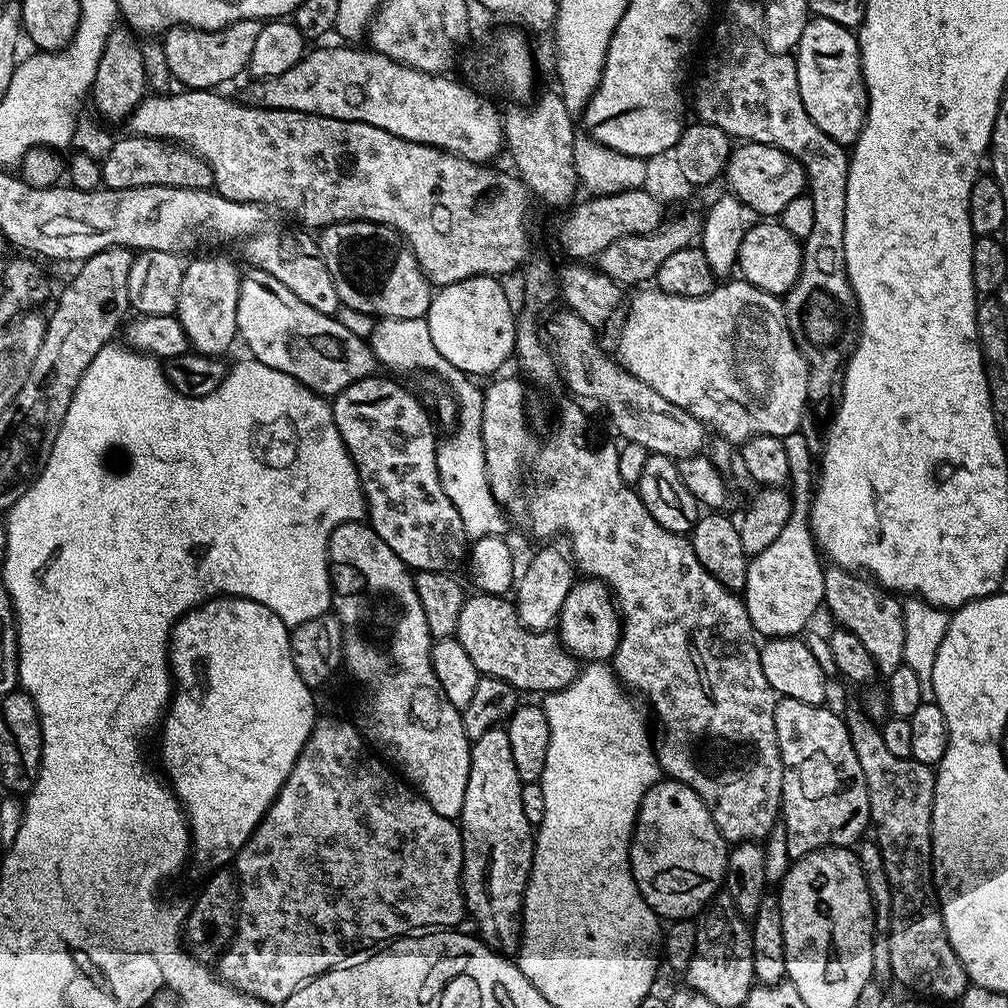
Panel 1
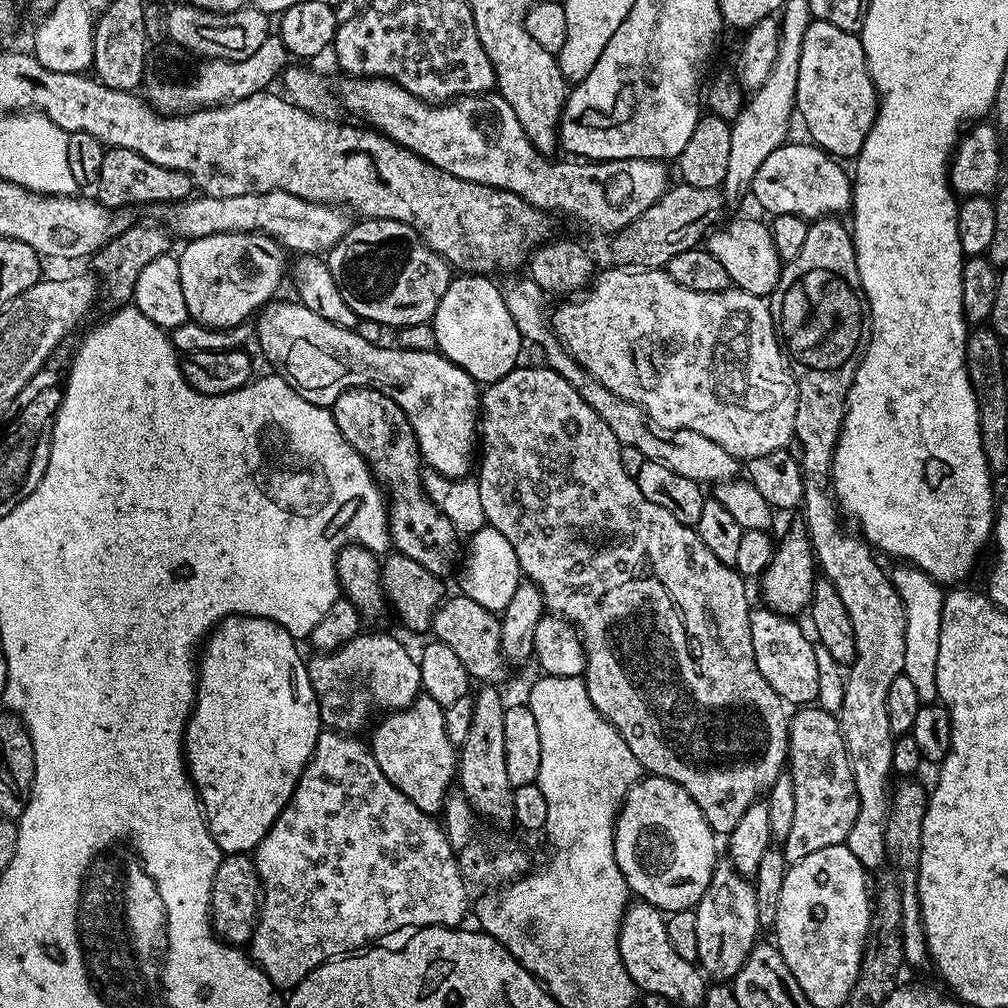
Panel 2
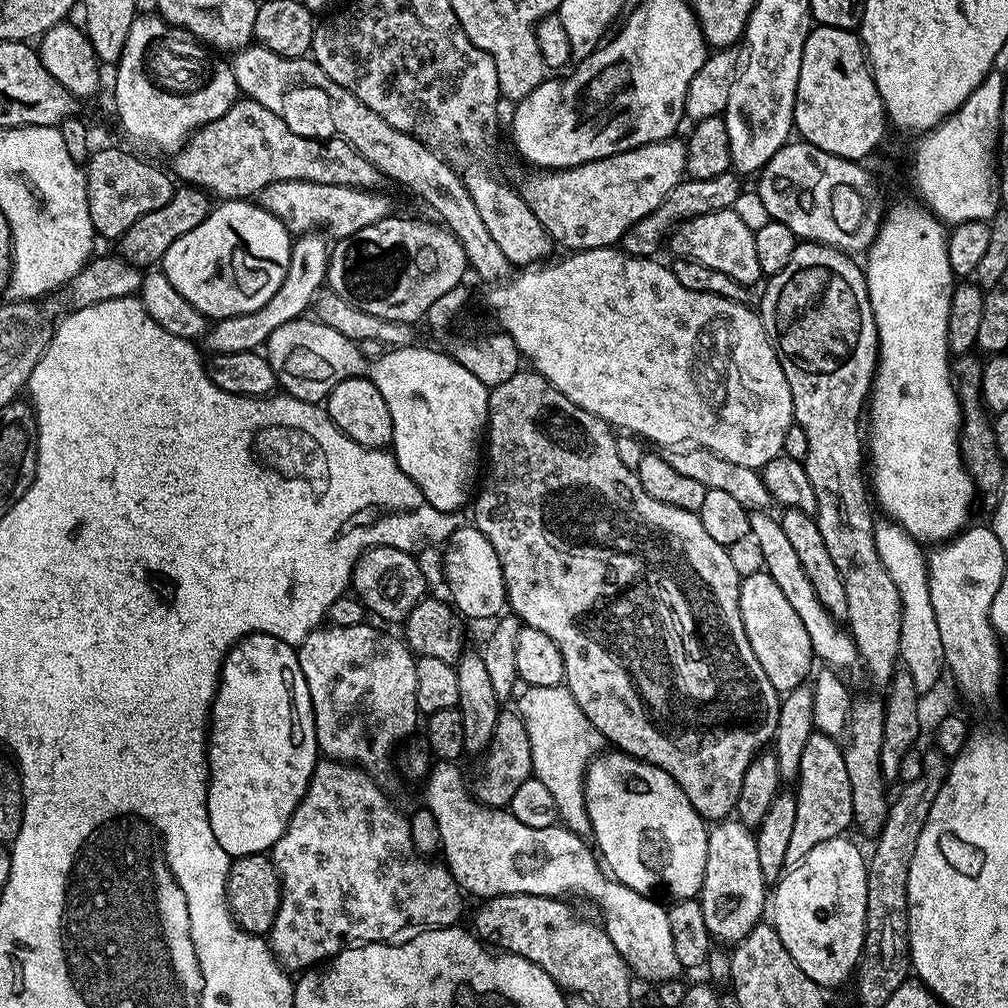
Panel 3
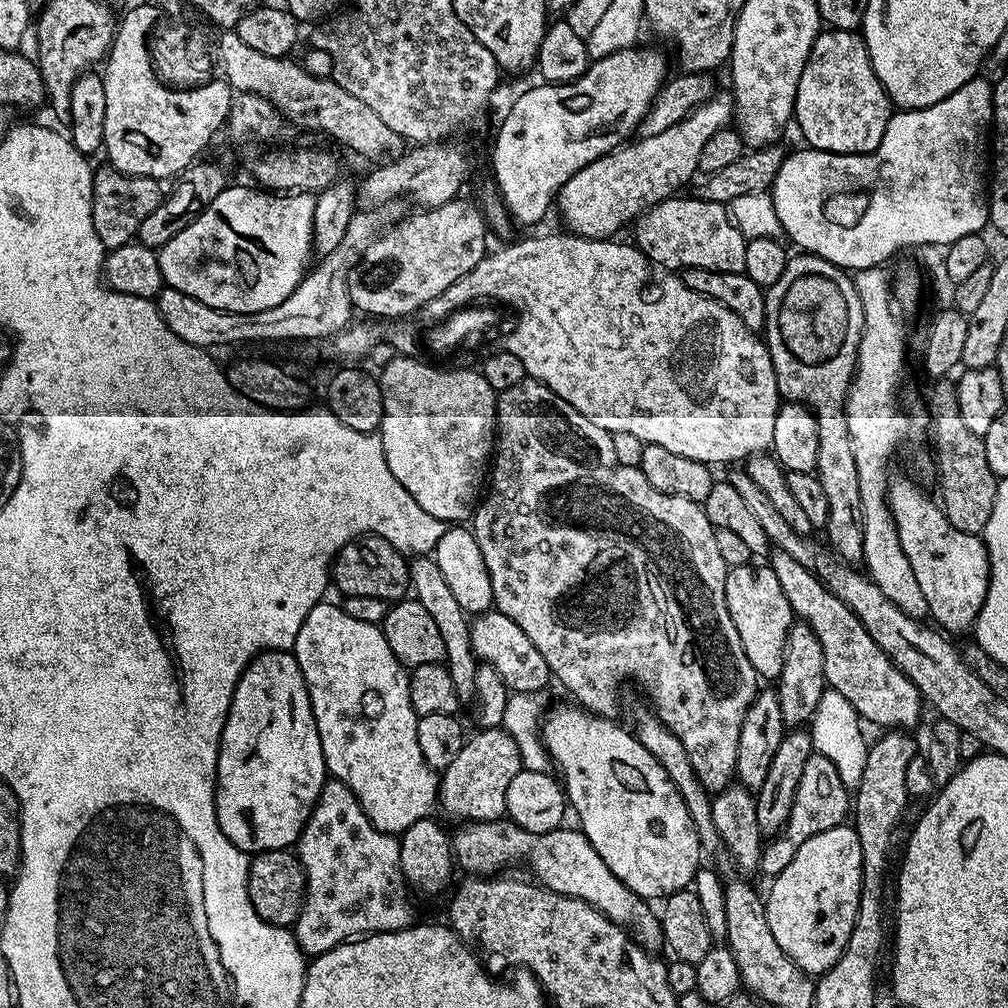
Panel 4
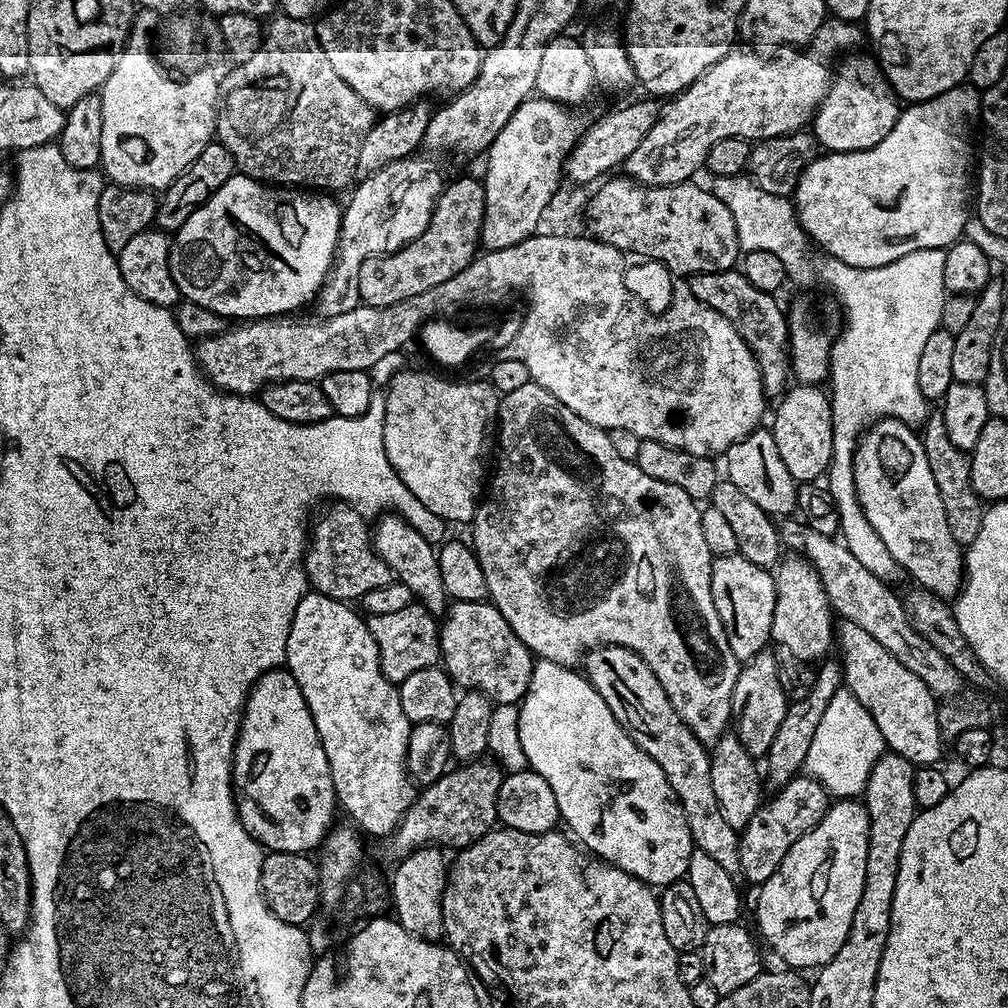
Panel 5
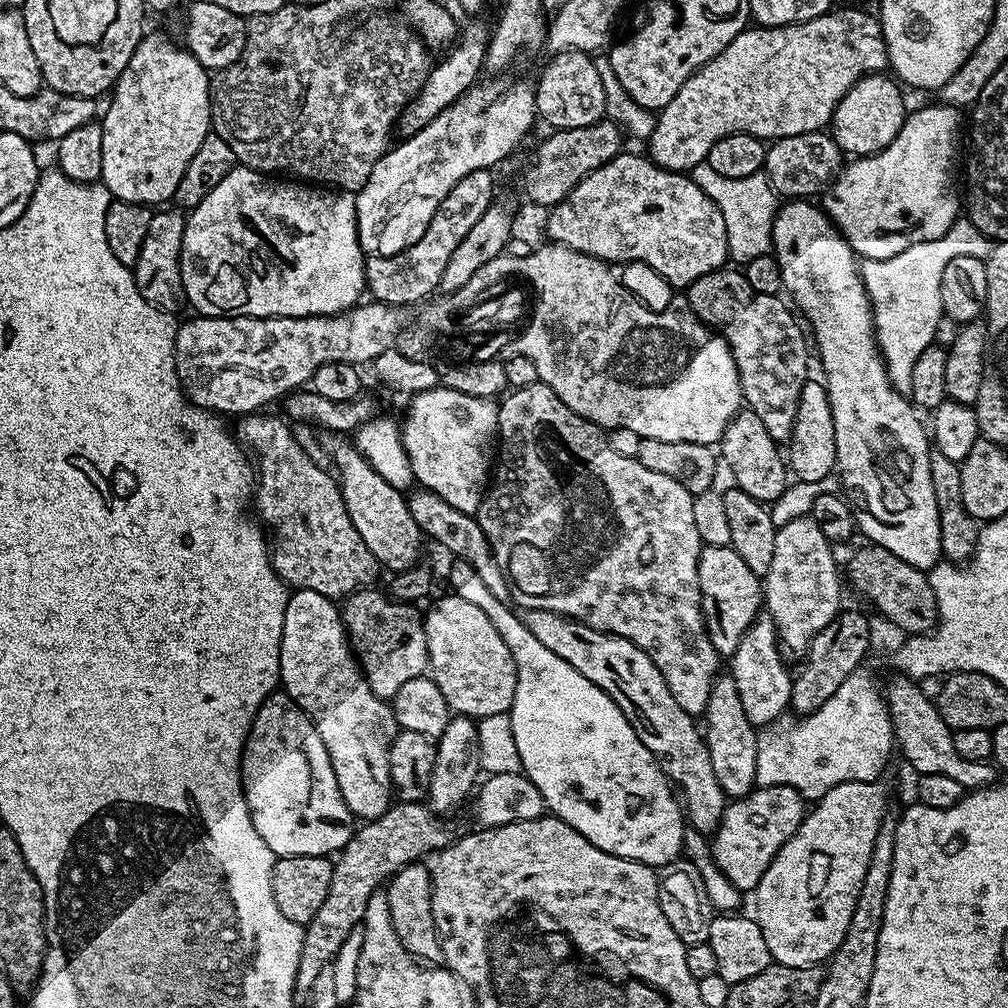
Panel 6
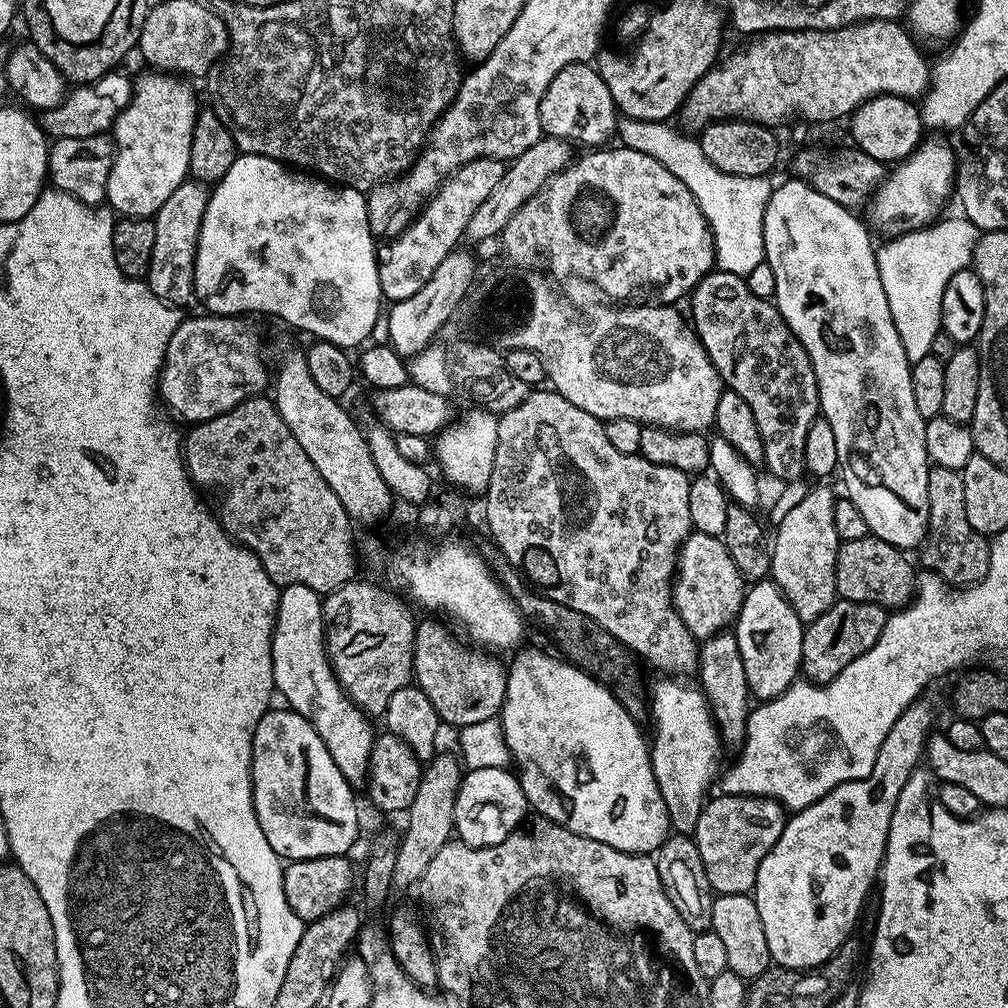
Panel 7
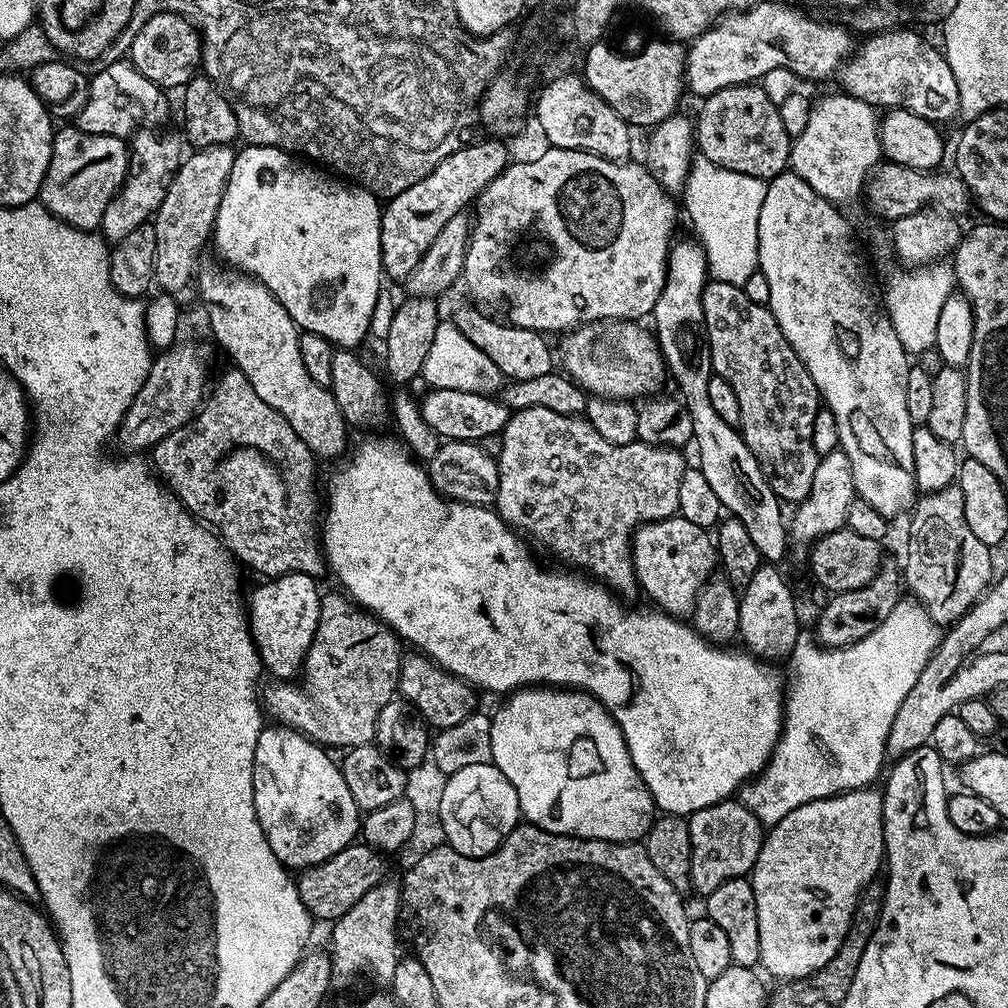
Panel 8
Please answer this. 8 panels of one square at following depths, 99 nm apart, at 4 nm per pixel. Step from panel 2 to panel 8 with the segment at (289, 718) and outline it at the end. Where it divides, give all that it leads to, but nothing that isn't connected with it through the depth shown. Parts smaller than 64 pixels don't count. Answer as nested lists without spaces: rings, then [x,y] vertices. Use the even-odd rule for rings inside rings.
[[[283,726],[261,728],[258,746],[254,746],[254,810],[270,842],[270,850],[274,850],[281,864],[289,870],[312,868],[337,856],[357,839],[362,824],[362,813],[354,798],[350,798],[350,786],[346,786],[340,764],[324,752],[327,751],[315,740]]]

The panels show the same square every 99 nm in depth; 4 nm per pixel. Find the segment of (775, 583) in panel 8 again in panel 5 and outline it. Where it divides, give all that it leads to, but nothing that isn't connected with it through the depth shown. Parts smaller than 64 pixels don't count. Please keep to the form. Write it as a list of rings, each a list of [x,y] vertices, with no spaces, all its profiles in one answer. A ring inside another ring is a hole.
[[[762,651],[741,667],[732,695],[734,734],[748,753],[757,758],[767,757],[770,742],[774,742],[774,734],[778,734],[778,726],[782,726],[782,718],[786,718],[790,703],[790,696],[784,693],[784,684],[776,669],[776,660],[770,653]]]

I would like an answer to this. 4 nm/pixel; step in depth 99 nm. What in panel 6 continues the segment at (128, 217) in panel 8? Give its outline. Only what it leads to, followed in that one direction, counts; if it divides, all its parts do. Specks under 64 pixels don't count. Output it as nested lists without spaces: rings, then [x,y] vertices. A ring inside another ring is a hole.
[[[149,31],[141,38],[141,42],[137,49],[134,50],[133,57],[127,62],[126,68],[122,70],[121,76],[117,78],[114,87],[111,89],[110,97],[112,101],[108,104],[108,109],[103,109],[102,123],[102,174],[100,180],[108,187],[110,194],[117,200],[125,200],[126,202],[134,202],[135,204],[147,204],[149,206],[160,206],[163,200],[171,201],[178,190],[178,182],[182,182],[182,174],[186,174],[186,166],[190,166],[190,158],[194,158],[194,154],[198,154],[198,146],[202,146],[202,142],[212,132],[212,107],[210,106],[210,83],[209,69],[203,68],[198,62],[198,58],[194,58],[188,53],[188,49],[179,43],[168,48],[167,35],[160,32]]]

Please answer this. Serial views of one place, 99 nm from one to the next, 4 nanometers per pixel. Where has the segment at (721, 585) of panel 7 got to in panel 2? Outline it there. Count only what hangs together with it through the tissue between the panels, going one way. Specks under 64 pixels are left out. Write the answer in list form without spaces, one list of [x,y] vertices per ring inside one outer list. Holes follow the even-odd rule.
[[[767,606],[753,607],[752,641],[754,642],[754,658],[758,662],[758,670],[762,670],[762,678],[770,682],[770,686],[788,706],[808,706],[818,701],[818,662],[814,659],[814,644],[799,628],[795,619],[782,616]]]

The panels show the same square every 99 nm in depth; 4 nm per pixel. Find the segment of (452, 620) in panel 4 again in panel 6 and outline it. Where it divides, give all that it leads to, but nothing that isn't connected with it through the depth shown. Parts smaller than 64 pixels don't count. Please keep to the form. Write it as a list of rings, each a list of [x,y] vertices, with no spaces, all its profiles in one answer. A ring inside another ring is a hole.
[[[332,434],[327,438],[328,452],[332,455],[331,467],[338,477],[350,522],[354,522],[354,530],[362,534],[362,542],[366,542],[370,554],[374,554],[381,569],[388,571],[389,568],[389,573],[392,574],[415,568],[421,559],[422,533],[418,522],[414,522],[414,514],[410,514],[405,493],[390,486],[390,482],[386,482],[386,478],[382,478],[382,474],[378,474],[378,470],[374,470],[370,462],[366,462],[351,439],[340,434]]]

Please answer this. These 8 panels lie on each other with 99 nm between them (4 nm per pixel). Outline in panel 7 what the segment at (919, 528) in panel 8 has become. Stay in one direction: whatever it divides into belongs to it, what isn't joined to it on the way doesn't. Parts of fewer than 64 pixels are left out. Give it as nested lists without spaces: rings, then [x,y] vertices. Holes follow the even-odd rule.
[[[932,466],[928,470],[926,494],[930,502],[928,511],[928,533],[918,549],[923,567],[937,572],[949,586],[971,586],[977,584],[988,573],[990,544],[984,535],[966,519],[966,486],[963,471]]]

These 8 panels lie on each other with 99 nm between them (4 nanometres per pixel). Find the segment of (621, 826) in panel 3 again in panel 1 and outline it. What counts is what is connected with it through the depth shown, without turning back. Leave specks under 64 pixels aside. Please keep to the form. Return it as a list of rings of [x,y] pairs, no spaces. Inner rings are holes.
[[[664,778],[642,798],[636,815],[636,828],[632,832],[632,845],[628,848],[628,857],[634,882],[642,898],[646,898],[646,902],[656,911],[657,916],[674,921],[687,920],[703,913],[721,891],[729,851],[730,845],[722,838],[718,826],[714,826],[710,810],[706,810],[702,798],[690,786]]]

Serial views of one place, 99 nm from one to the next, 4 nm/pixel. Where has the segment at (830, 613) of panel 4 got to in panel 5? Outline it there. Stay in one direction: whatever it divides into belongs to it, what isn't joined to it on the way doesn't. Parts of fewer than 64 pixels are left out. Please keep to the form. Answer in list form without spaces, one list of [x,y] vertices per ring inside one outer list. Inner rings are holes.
[[[840,620],[834,628],[834,644],[840,647],[838,663],[844,674],[843,687],[874,718],[878,730],[882,734],[885,745],[891,751],[897,752],[902,758],[906,758],[913,766],[932,766],[944,752],[946,741],[938,726],[937,697],[918,678],[886,650],[886,646],[880,645],[878,641],[862,626],[849,620]]]

